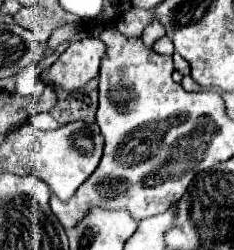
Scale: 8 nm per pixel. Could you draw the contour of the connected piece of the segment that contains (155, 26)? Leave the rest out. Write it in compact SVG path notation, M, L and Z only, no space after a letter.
M153 19L144 29L142 41L144 41L146 45L152 45L152 43L154 43L158 37L164 37L165 34L165 27L158 20Z

